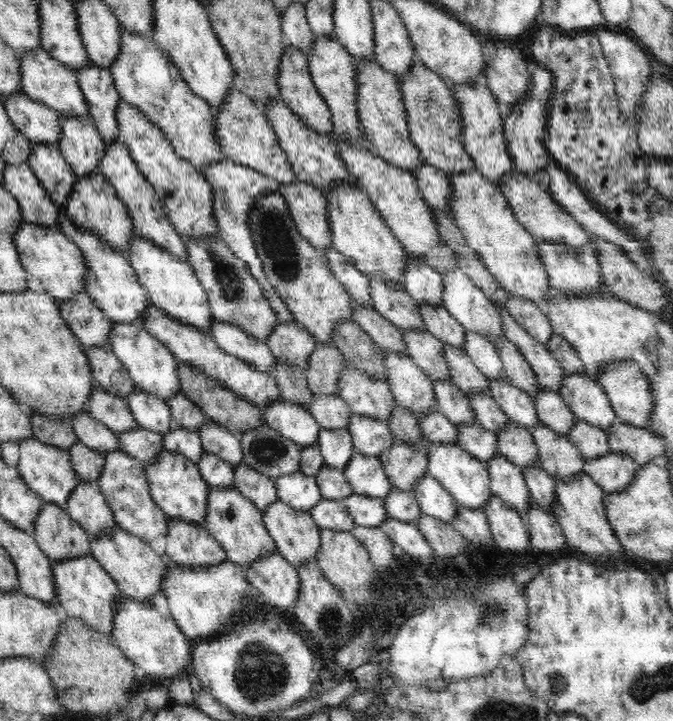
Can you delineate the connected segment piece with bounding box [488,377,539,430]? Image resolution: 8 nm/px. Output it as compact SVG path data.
M504 377L488 381L490 381L491 395L511 422L527 430L536 426L536 422L539 422L538 413L533 397L528 392L516 388Z

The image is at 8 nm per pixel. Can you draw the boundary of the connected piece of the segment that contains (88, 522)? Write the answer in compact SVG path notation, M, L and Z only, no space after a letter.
M80 479L68 498L66 511L90 538L96 538L102 535L102 532L110 532L117 526L114 513L98 482Z

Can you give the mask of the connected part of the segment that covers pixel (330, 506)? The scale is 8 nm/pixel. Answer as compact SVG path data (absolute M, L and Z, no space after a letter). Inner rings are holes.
M322 498L310 514L320 529L330 529L336 532L351 532L354 528L354 517L350 515L342 500Z

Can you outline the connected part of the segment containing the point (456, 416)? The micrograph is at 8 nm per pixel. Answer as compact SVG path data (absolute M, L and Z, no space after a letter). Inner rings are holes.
M432 380L436 395L437 410L445 414L455 425L476 422L476 413L470 399L460 387L451 380Z

